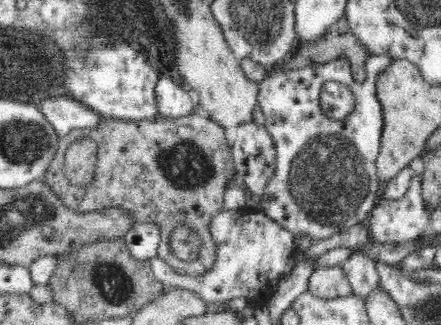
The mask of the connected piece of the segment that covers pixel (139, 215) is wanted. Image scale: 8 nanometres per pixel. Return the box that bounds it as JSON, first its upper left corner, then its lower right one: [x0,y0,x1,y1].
[42,114,235,274]

